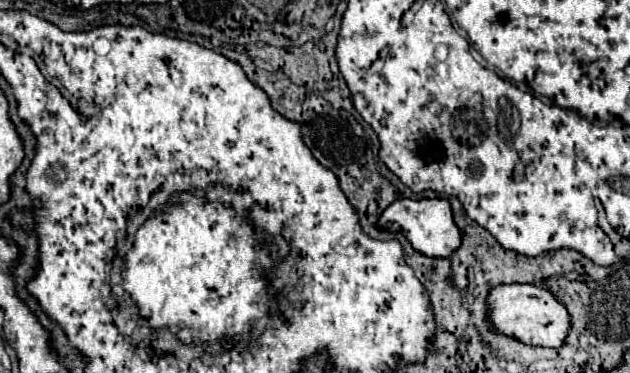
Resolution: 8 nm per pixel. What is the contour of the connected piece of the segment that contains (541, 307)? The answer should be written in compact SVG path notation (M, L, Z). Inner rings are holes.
M508 284L496 286L488 296L490 320L500 334L512 336L530 346L550 346L560 348L566 342L566 334L570 332L570 314L562 302L550 294L550 290L534 286L534 284Z

